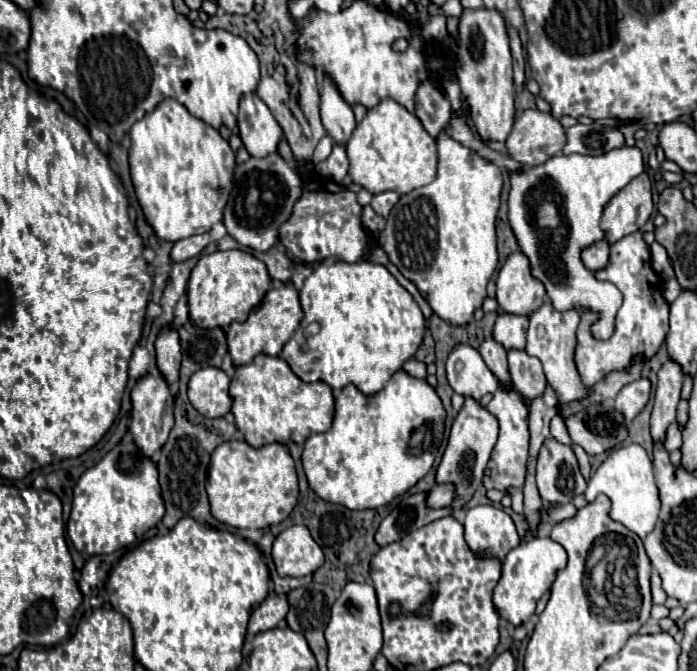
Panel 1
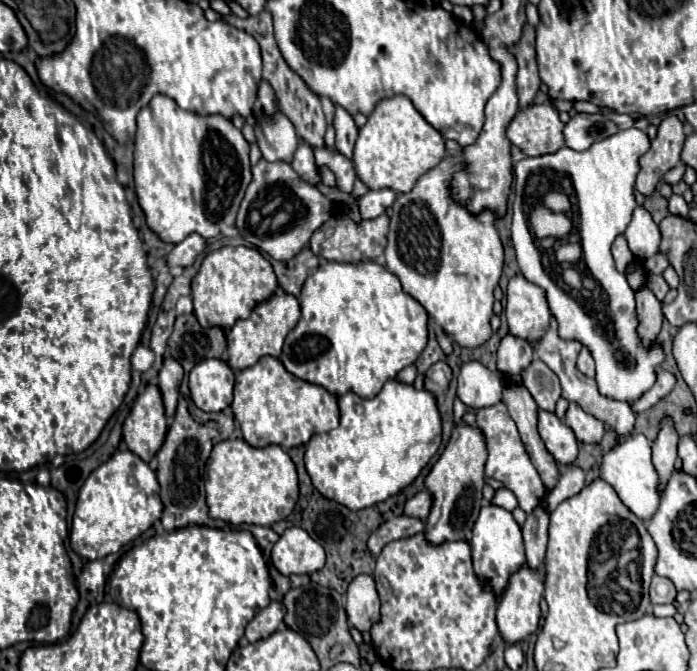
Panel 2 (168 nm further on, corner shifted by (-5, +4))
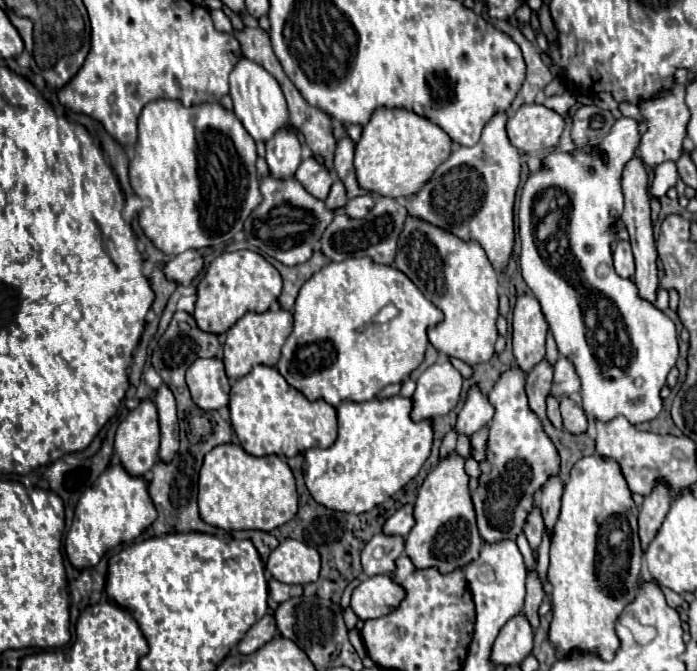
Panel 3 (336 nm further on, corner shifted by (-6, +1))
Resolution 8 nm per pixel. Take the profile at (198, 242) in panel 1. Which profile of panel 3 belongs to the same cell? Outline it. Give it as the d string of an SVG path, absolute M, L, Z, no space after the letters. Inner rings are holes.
M191 249L185 253L175 255L163 269L165 277L169 281L175 281L179 285L189 285L203 269L203 257L199 251Z

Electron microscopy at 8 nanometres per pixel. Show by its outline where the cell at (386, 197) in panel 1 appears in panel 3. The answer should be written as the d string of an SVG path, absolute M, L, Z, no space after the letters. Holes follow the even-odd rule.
M365 195L365 197L349 199L347 205L345 205L345 215L351 217L351 219L363 219L363 217L371 211L373 203L375 203L373 195Z

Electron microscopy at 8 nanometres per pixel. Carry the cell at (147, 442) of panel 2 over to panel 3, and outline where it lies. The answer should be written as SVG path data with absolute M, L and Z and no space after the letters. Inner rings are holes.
M141 401L139 407L119 423L115 453L133 477L143 477L155 465L159 453L159 421L153 401Z

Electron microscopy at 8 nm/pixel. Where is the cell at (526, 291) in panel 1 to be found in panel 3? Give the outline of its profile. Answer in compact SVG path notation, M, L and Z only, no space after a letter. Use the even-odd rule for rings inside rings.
M521 295L513 309L513 355L517 367L529 373L545 357L545 335L549 325L533 295Z

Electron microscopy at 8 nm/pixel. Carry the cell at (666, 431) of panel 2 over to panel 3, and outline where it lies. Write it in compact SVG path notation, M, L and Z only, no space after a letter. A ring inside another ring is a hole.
M657 483L653 493L645 497L639 513L639 541L643 551L649 547L653 537L657 535L671 505L669 499L671 499L671 491L663 483Z

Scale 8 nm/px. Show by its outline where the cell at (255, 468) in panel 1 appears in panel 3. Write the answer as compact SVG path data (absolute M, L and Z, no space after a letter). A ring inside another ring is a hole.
M227 443L211 449L205 455L203 467L199 471L197 503L199 517L213 527L225 531L273 531L275 527L291 521L297 513L295 479L289 465L281 457L253 457L239 445Z

